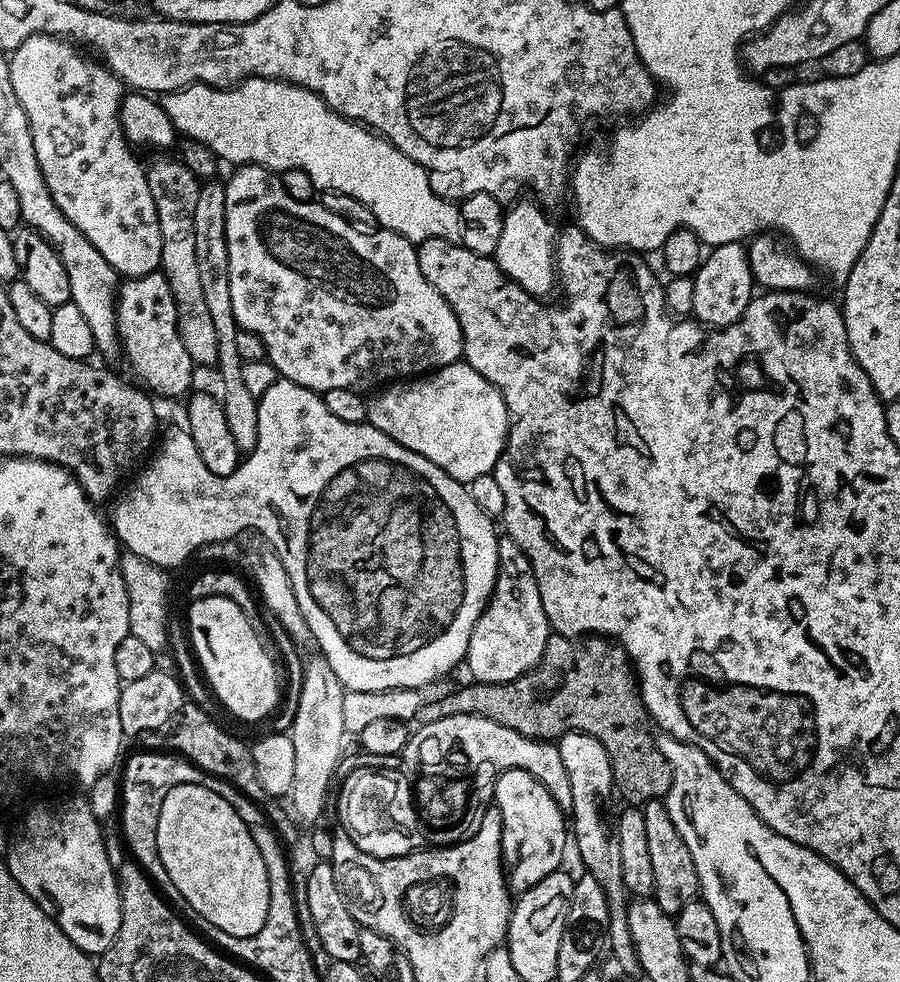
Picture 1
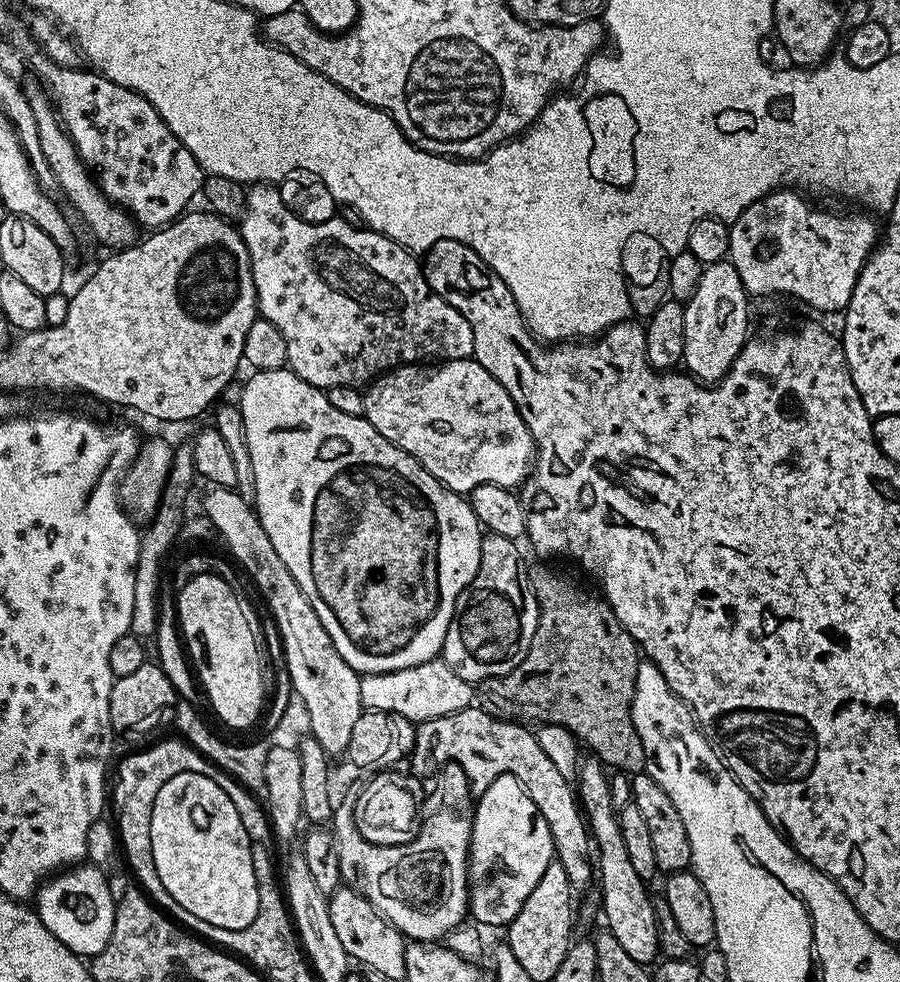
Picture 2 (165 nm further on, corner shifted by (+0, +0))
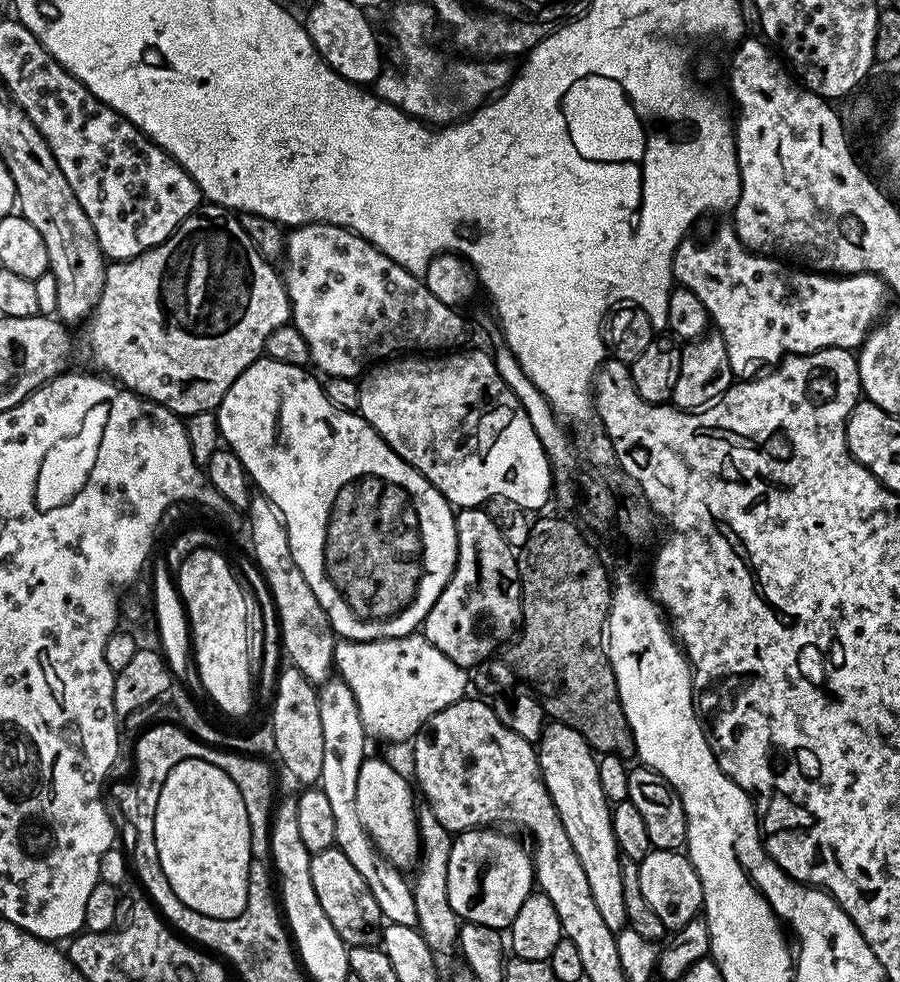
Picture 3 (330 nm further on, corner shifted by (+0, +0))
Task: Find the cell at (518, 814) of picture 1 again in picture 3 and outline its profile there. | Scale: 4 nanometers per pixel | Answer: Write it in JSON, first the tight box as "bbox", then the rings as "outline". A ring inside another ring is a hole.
{"bbox":[448,826,534,930],"outline":[[[492,826],[471,828],[453,839],[448,863],[448,893],[450,906],[461,921],[478,926],[490,926],[497,930],[511,929],[518,910],[522,910],[522,902],[526,902],[526,898],[534,891],[534,873],[529,849],[524,849],[514,837],[507,836],[504,832],[507,831],[497,830]]]}

